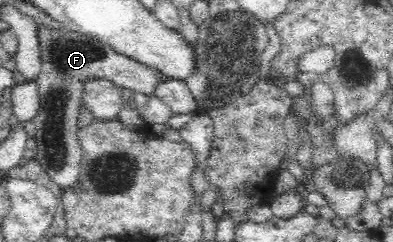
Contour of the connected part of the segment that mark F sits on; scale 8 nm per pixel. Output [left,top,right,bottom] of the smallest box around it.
[33,25,164,193]

